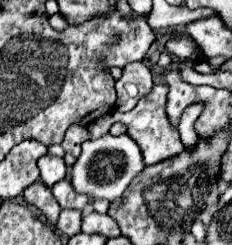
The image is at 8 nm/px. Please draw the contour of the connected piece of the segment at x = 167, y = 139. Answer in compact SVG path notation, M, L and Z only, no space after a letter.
M155 84L153 90L139 100L139 104L129 110L129 112L121 113L114 110L112 115L108 114L99 117L88 126L90 139L99 138L107 133L113 122L123 122L127 126L127 134L139 144L141 152L143 152L143 162L147 166L157 164L161 160L169 160L171 156L177 156L179 152L185 150L185 146L179 140L179 132L167 122L167 114L165 114L165 100L167 100L167 86L165 84Z

